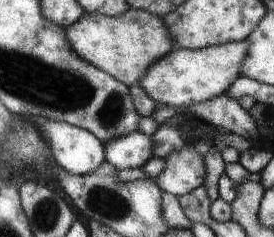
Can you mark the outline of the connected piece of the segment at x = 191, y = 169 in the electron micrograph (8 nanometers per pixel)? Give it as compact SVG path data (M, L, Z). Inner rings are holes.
M186 143L182 149L165 154L164 157L166 167L155 177L162 191L182 197L205 183L206 165L192 143Z

